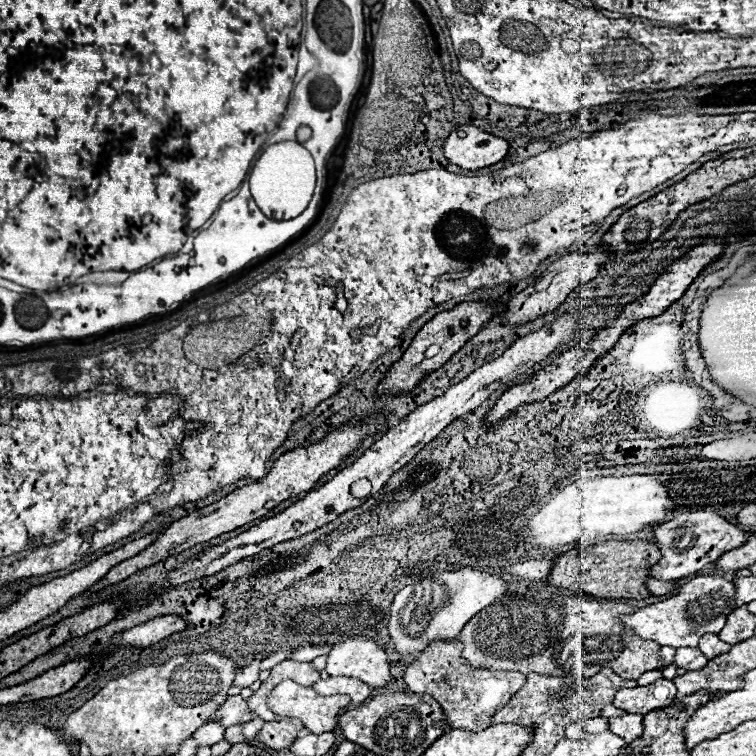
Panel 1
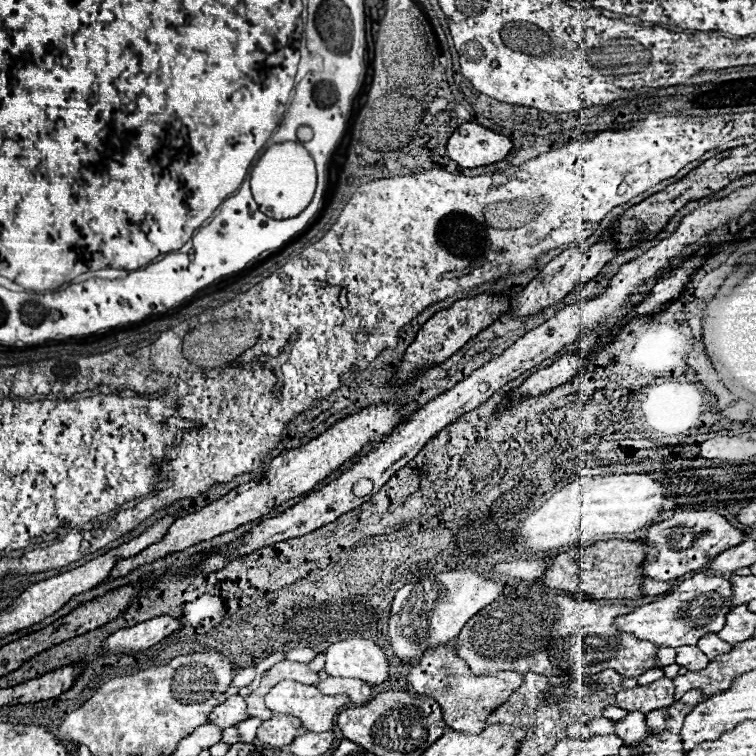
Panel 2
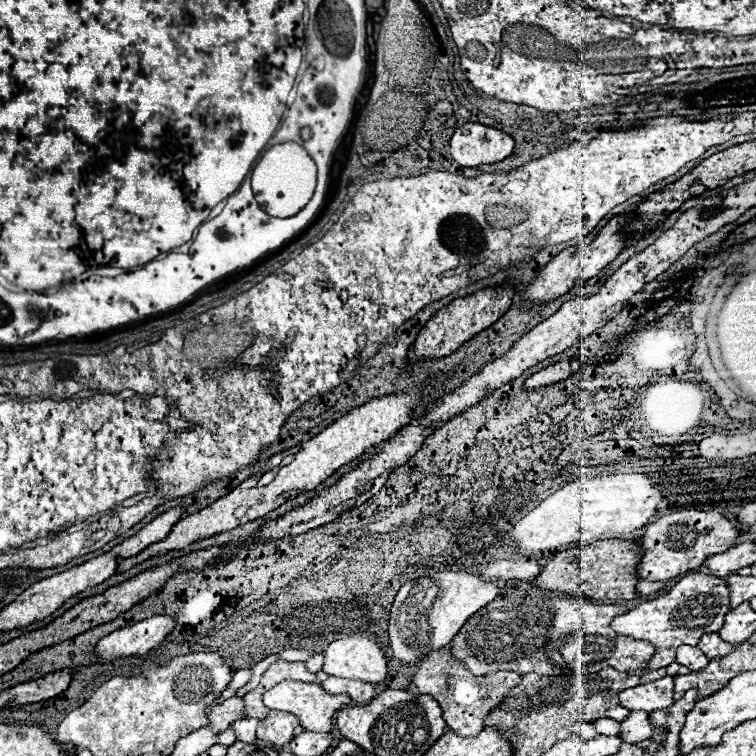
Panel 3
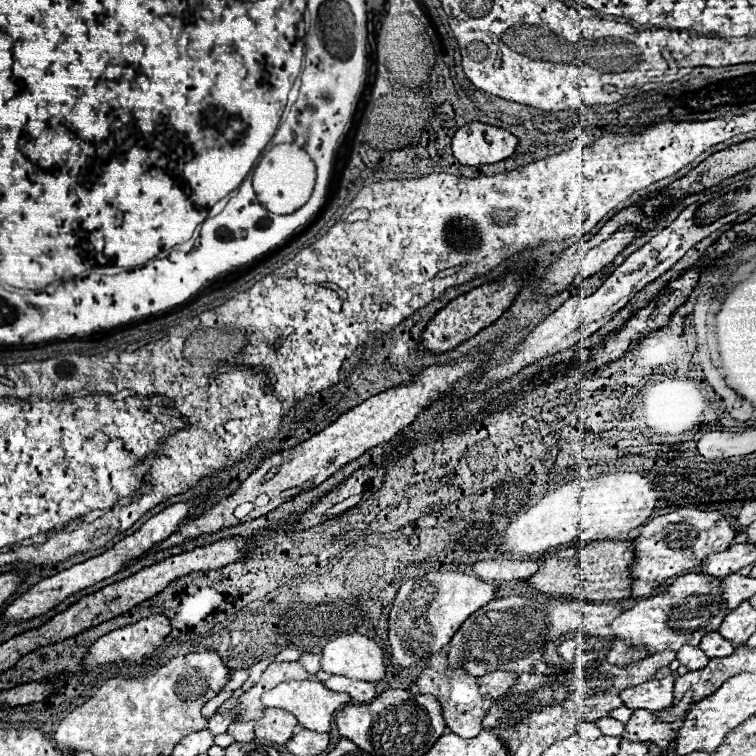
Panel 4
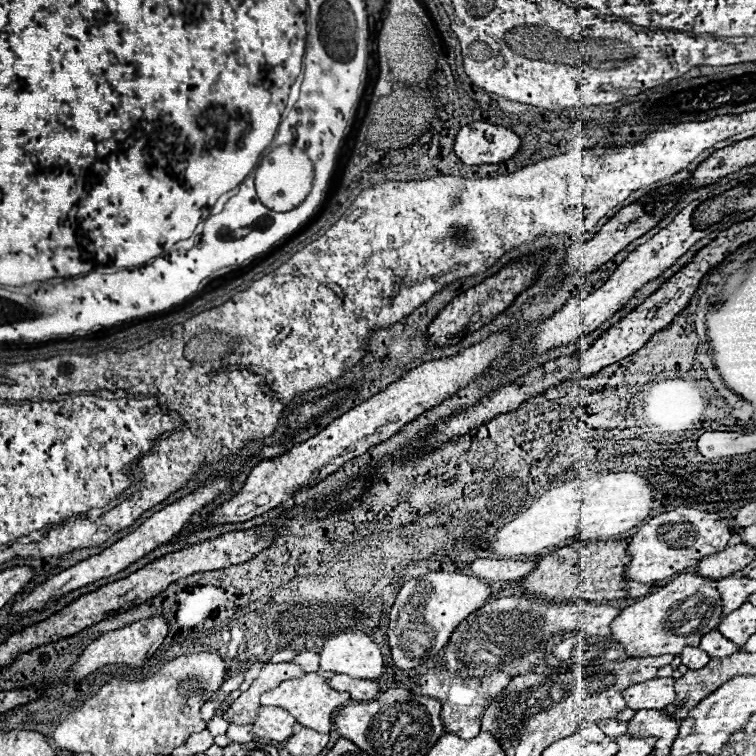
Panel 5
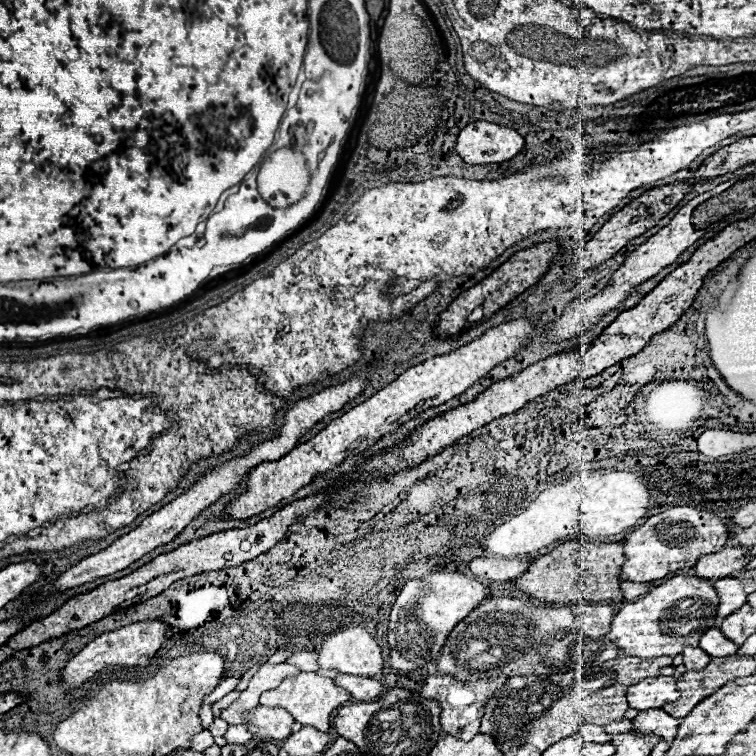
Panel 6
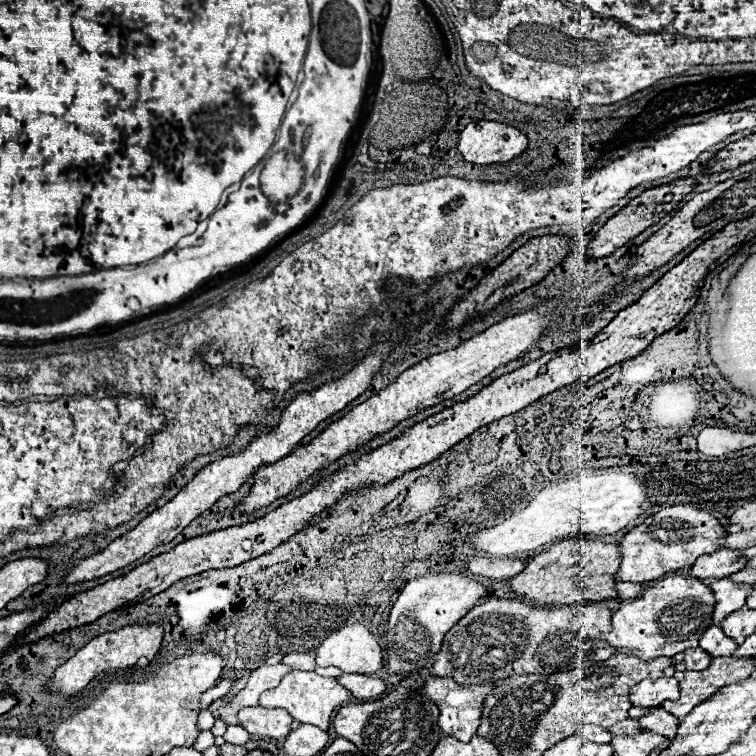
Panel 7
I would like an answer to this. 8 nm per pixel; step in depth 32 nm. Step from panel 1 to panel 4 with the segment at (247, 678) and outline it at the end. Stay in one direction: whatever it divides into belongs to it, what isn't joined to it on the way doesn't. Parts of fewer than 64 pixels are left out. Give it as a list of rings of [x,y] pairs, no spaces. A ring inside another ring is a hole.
[[[238,670],[238,672],[234,672],[234,674],[230,676],[230,680],[226,682],[226,686],[224,686],[222,690],[226,690],[226,692],[238,690],[238,688],[246,682],[246,678],[248,678],[248,672],[246,672],[246,670]]]

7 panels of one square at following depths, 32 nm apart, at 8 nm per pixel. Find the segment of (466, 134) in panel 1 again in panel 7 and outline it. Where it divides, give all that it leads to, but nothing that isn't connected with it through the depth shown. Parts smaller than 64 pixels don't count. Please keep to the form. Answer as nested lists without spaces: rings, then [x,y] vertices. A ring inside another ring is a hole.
[[[494,120],[468,124],[460,132],[458,150],[474,164],[510,162],[528,148],[528,136],[518,128]]]

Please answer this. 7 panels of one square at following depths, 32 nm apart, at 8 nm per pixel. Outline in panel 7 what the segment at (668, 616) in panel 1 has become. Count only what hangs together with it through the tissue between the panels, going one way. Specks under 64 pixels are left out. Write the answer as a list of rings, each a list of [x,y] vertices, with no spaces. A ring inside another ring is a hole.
[[[670,574],[650,586],[640,598],[626,600],[622,608],[612,614],[610,634],[604,632],[600,638],[620,654],[632,654],[638,658],[672,658],[688,646],[698,646],[700,636],[712,624],[712,610],[714,594],[708,582],[684,574]]]

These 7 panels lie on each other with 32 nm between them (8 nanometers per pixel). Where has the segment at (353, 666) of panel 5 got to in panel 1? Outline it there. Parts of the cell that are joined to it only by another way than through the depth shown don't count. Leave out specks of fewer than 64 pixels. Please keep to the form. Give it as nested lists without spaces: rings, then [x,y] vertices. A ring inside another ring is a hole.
[[[346,640],[328,652],[326,672],[330,676],[348,676],[380,688],[390,682],[386,652],[372,640]]]

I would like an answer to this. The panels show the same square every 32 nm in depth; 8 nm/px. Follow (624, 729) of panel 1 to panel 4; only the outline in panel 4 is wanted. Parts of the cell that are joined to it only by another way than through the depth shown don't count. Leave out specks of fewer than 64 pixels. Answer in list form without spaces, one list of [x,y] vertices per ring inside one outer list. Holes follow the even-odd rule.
[[[634,712],[626,722],[624,738],[628,740],[654,740],[662,752],[668,750],[674,736],[670,722],[662,722],[654,712]]]

